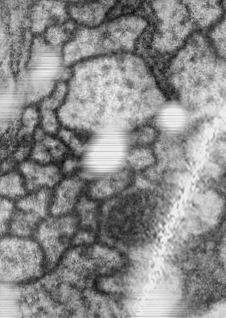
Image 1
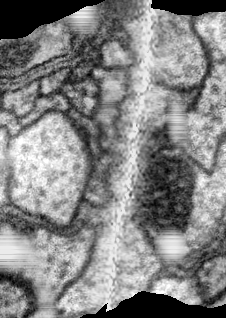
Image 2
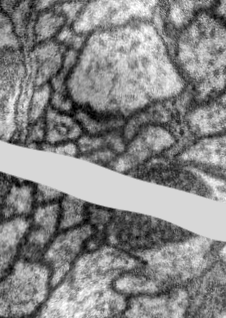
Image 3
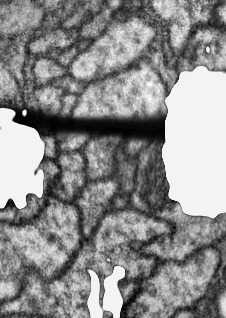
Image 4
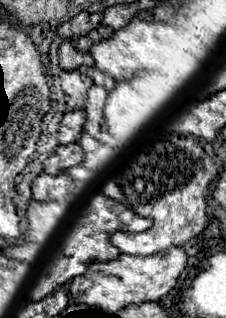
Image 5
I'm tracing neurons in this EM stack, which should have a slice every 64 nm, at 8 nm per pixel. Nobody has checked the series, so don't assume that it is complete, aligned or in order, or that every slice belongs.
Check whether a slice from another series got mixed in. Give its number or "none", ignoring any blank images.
none

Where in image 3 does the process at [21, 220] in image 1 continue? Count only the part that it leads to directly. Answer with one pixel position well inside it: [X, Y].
[45, 219]

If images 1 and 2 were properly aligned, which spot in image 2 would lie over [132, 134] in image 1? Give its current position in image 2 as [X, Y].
[90, 178]

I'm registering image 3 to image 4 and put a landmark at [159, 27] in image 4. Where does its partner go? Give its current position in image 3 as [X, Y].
[161, 0]

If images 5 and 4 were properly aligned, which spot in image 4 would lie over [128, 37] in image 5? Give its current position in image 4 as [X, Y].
[103, 43]

